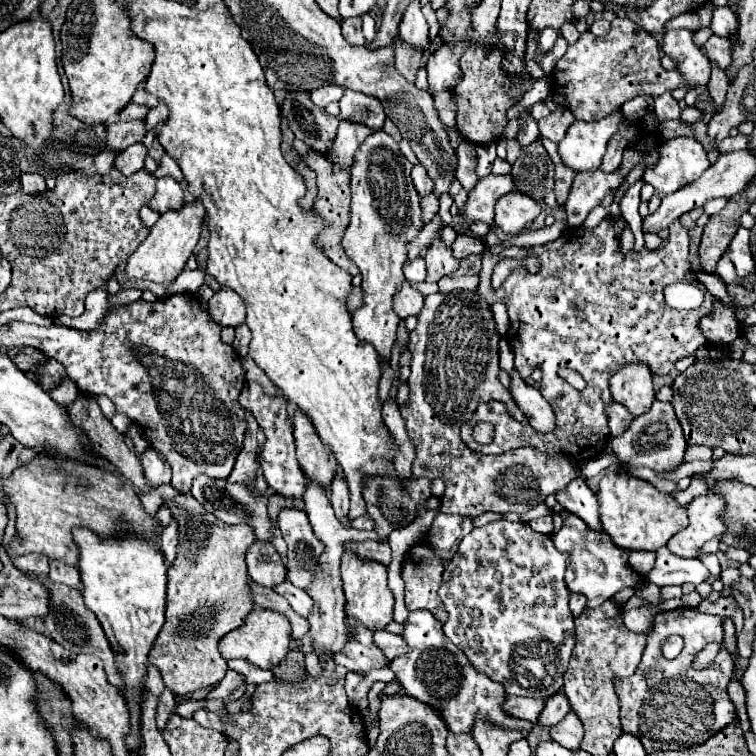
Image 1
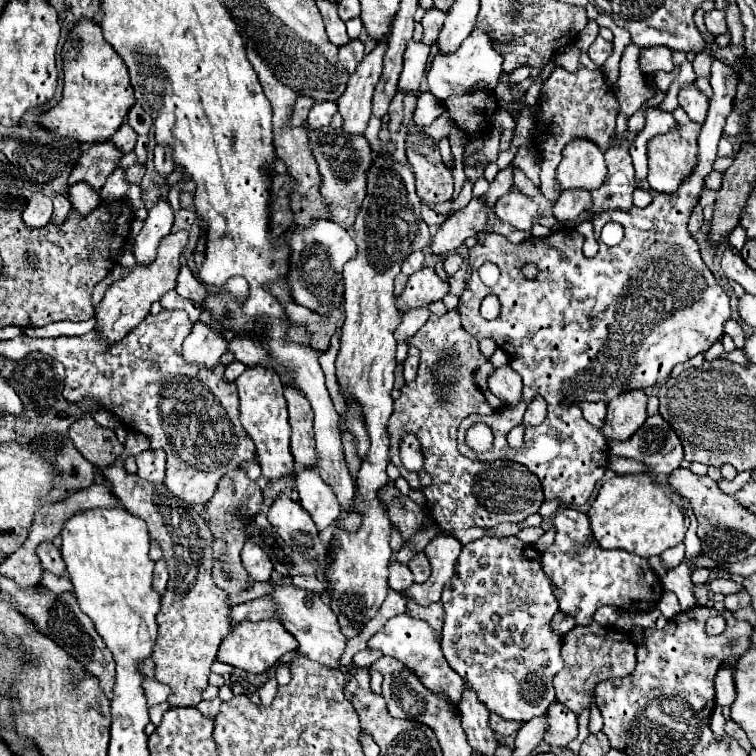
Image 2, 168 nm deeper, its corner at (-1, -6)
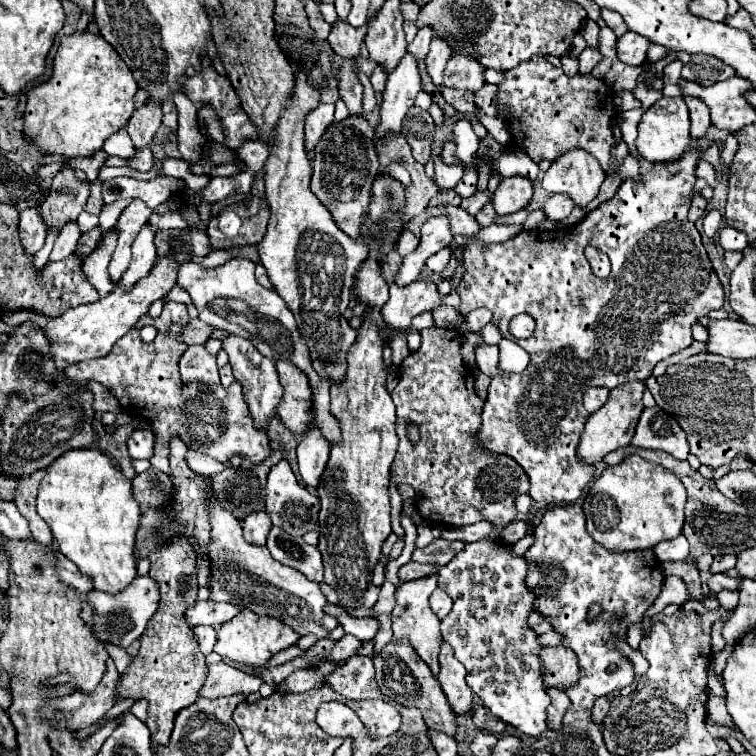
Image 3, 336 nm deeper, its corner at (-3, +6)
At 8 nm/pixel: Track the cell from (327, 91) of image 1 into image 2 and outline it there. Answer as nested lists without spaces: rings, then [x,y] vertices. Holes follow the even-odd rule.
[[[316,102],[308,114],[308,124],[312,128],[320,128],[320,126],[328,126],[332,116],[338,112],[338,104],[336,102]]]

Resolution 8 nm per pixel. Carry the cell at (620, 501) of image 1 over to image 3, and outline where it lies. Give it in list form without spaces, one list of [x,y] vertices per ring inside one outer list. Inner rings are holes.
[[[628,456],[620,464],[608,466],[588,486],[582,508],[586,516],[586,530],[598,544],[608,548],[610,552],[632,552],[632,550],[654,548],[662,540],[672,540],[680,536],[682,526],[684,526],[684,504],[686,504],[686,490],[672,472],[640,456]]]

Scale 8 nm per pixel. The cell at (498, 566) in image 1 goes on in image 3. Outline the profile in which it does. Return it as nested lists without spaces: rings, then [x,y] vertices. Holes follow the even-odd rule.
[[[480,540],[466,544],[462,552],[458,552],[446,566],[438,570],[438,586],[448,592],[454,600],[452,610],[442,620],[442,638],[454,648],[456,658],[466,666],[466,684],[474,694],[482,700],[482,704],[508,726],[512,726],[520,736],[540,738],[546,732],[546,708],[550,698],[546,694],[546,686],[542,682],[542,666],[540,666],[540,646],[538,636],[526,624],[526,616],[532,612],[532,604],[536,602],[536,594],[524,586],[524,578],[528,572],[528,562],[524,556],[516,556],[504,548],[500,540]]]

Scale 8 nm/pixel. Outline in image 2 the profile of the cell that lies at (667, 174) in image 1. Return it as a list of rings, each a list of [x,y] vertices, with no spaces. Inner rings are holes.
[[[680,124],[674,132],[660,134],[648,142],[648,184],[656,192],[676,192],[686,176],[694,170],[694,164],[698,162],[698,144],[696,136],[700,132],[700,124]]]

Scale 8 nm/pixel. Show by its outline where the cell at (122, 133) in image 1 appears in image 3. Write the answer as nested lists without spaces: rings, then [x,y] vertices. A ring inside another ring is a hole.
[[[64,168],[50,188],[50,196],[40,204],[40,218],[44,220],[46,232],[62,230],[66,222],[76,222],[88,200],[90,182],[78,180],[74,170]]]

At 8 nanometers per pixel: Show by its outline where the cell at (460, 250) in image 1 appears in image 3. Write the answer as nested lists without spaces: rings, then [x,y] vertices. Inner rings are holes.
[[[444,248],[444,250],[440,250],[440,252],[436,252],[428,262],[426,262],[426,268],[430,270],[430,272],[442,272],[444,268],[446,268],[446,264],[448,264],[448,260],[450,260],[450,254],[452,254],[452,250],[450,248]]]

